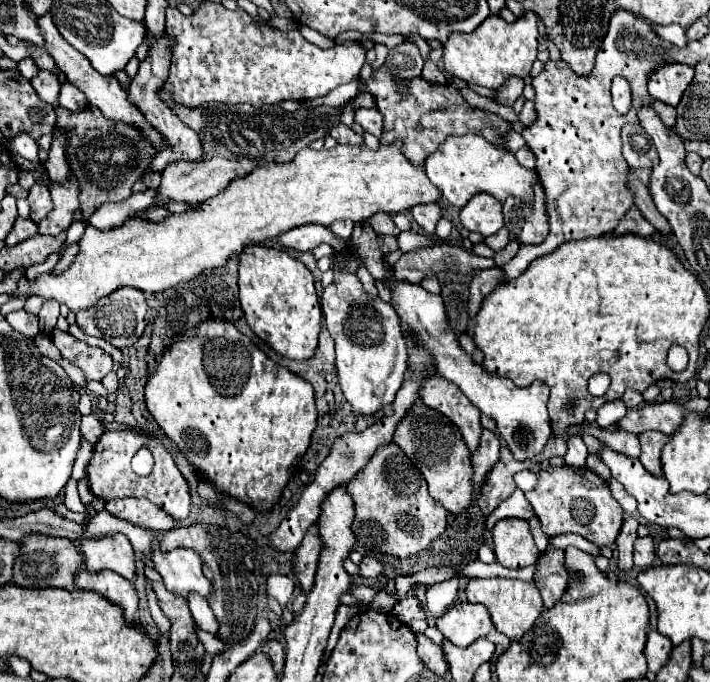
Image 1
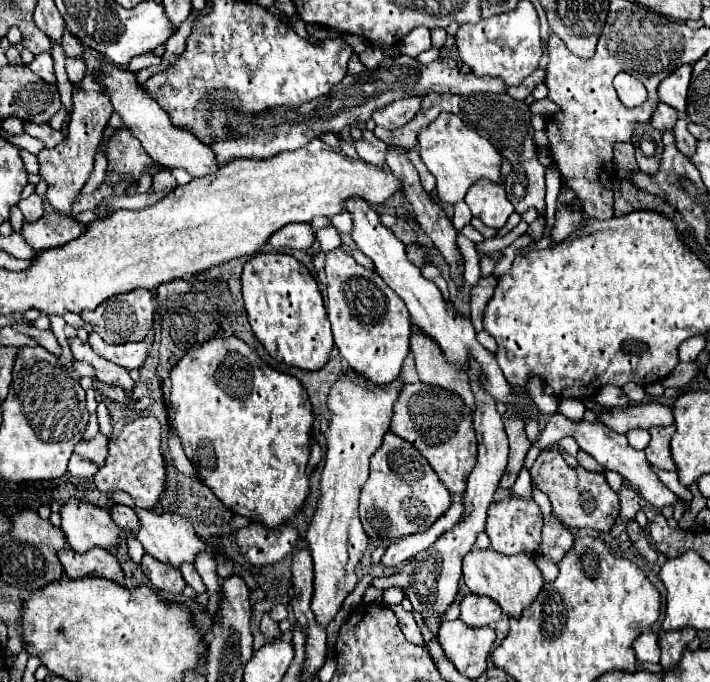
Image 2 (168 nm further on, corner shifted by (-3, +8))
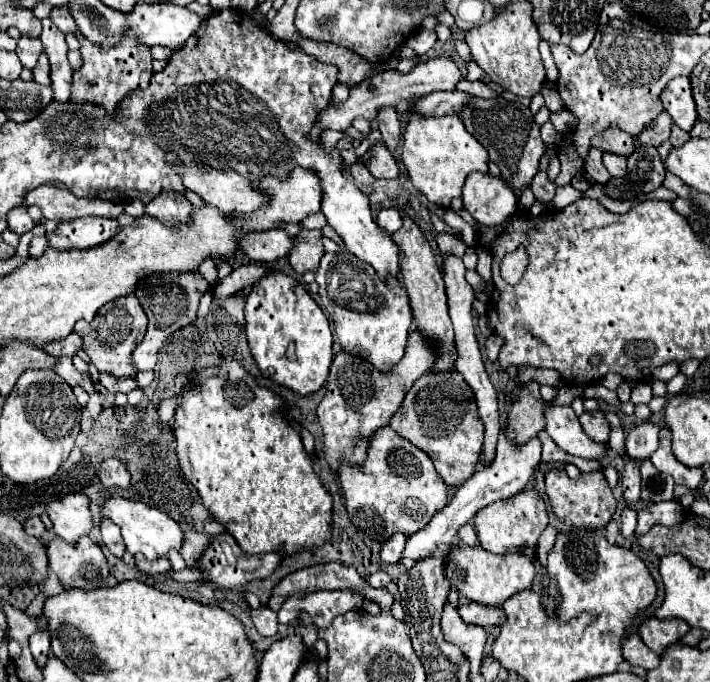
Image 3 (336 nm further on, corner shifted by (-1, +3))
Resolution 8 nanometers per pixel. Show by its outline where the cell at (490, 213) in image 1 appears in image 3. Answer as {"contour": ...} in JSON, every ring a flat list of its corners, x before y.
{"contour":[[472,172,462,186,464,208,484,226,498,226,506,222,518,208,518,198,508,190,502,178,492,174]]}

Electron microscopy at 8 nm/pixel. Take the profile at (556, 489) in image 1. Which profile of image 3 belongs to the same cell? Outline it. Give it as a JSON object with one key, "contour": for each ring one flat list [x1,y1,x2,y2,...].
{"contour":[[550,470,546,474,546,496,550,500,550,506,554,510,554,514,562,520,568,522,572,526,588,526,588,528,604,528,616,510,616,498,606,482,606,476,602,470,596,472,588,472,588,474,580,474,576,480,568,478,568,474,564,470]]}

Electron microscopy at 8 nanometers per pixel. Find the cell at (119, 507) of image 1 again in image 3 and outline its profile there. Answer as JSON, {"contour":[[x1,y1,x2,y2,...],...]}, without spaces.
{"contour":[[104,518,100,524,100,534,102,534,102,542,104,546,114,554,114,556,122,556,126,552,126,546,122,542,122,534,120,534,120,526,116,526,112,520]]}

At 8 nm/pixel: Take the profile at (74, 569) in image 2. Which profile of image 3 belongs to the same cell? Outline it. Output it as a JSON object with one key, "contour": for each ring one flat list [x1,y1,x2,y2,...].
{"contour":[[88,536,80,538,76,544,68,544,62,538,54,538,46,544,50,568,56,572,60,582,66,588,82,588,82,590,94,590,102,586,102,580,108,576,108,562,102,554,102,548,92,542]]}

